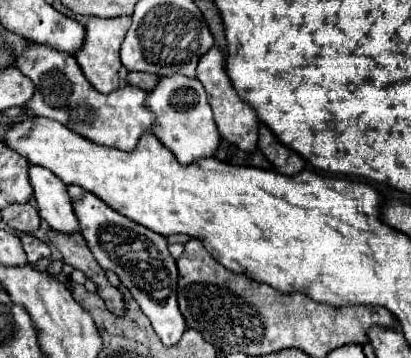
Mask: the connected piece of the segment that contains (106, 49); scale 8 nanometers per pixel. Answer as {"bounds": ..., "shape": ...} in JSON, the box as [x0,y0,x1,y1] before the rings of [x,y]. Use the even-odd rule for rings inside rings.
{"bounds":[74,16,130,94],"shape":[[[90,16],[84,30],[86,30],[86,42],[82,44],[82,50],[78,54],[74,54],[76,62],[80,64],[84,76],[88,78],[88,82],[102,94],[106,92],[114,92],[120,86],[120,78],[118,78],[118,70],[122,66],[120,62],[120,44],[124,40],[126,30],[130,28],[130,16],[118,16],[118,18],[98,18],[98,16]]]}

